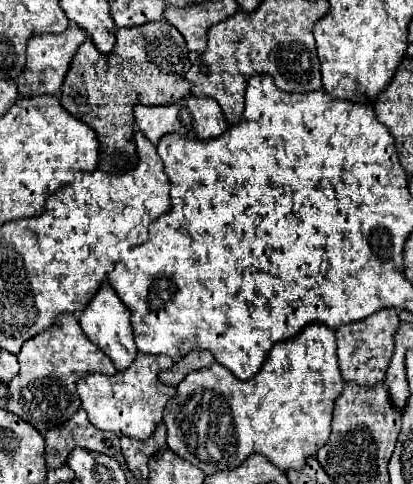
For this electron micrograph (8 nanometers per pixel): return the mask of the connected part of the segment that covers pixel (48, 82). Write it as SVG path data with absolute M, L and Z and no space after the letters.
M69 26L61 36L35 36L29 38L27 44L27 64L21 72L21 76L17 78L17 88L19 88L19 96L21 98L33 98L33 96L41 96L41 94L59 94L65 74L69 70L71 58L75 56L77 48L87 40L85 32L81 32L81 28L73 28Z

